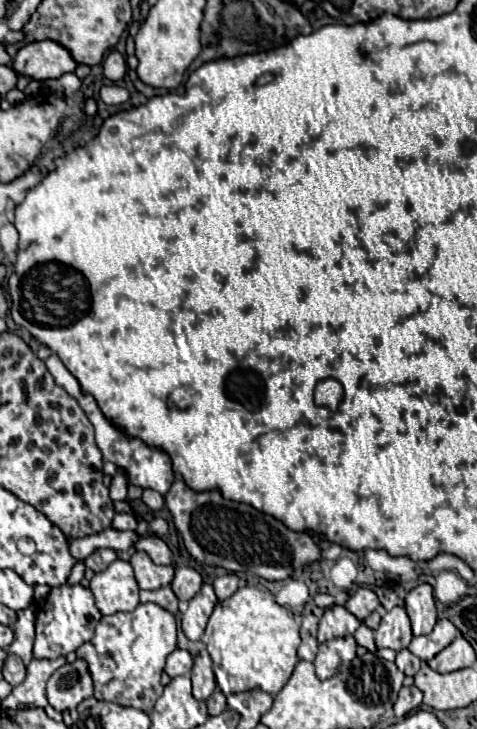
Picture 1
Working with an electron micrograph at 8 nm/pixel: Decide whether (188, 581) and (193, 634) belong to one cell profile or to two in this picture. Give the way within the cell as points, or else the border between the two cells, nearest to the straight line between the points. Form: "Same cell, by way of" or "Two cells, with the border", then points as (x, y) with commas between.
Two cells, with the border (185, 605), (192, 598), (194, 598), (194, 596), (196, 596), (196, 594), (200, 591), (200, 588), (203, 586), (203, 584)

